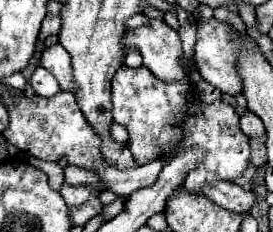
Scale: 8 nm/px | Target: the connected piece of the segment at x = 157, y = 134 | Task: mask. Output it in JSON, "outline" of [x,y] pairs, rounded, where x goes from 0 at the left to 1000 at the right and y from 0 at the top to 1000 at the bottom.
{"outline":[[[454,280],[410,341],[410,453],[418,522],[469,556],[469,625],[513,711],[557,685],[593,685],[608,703],[659,651],[711,625],[755,651],[747,703],[703,737],[696,823],[733,823],[747,797],[777,797],[791,780],[857,780],[886,763],[916,711],[916,608],[872,547],[879,504],[864,478],[813,435],[733,453],[711,427],[711,392],[689,349],[601,358],[527,280],[498,297]]]}

